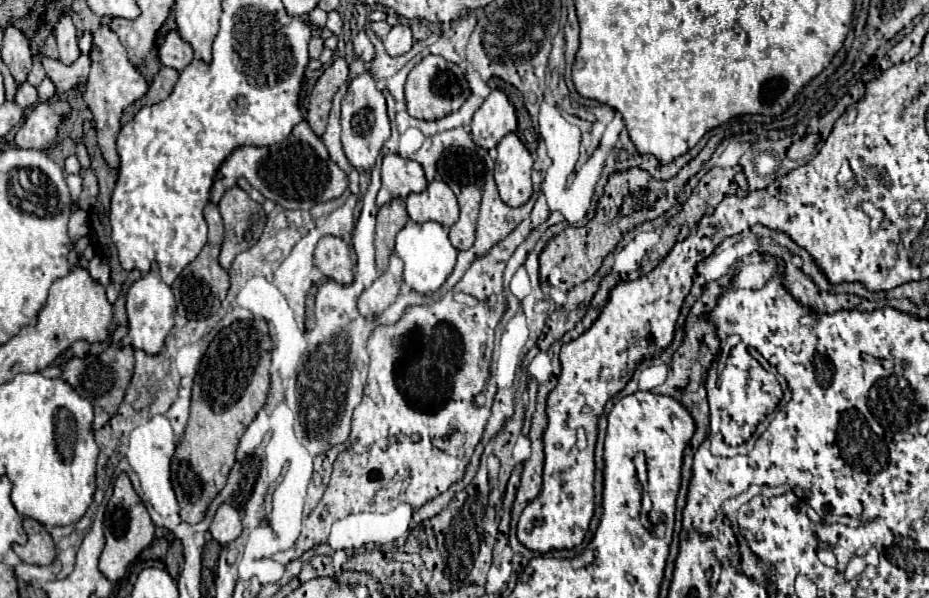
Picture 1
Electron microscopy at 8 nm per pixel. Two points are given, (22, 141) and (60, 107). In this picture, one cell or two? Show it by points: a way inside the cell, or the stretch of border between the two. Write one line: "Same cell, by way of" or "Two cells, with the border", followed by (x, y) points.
Same cell, by way of (40, 122)

